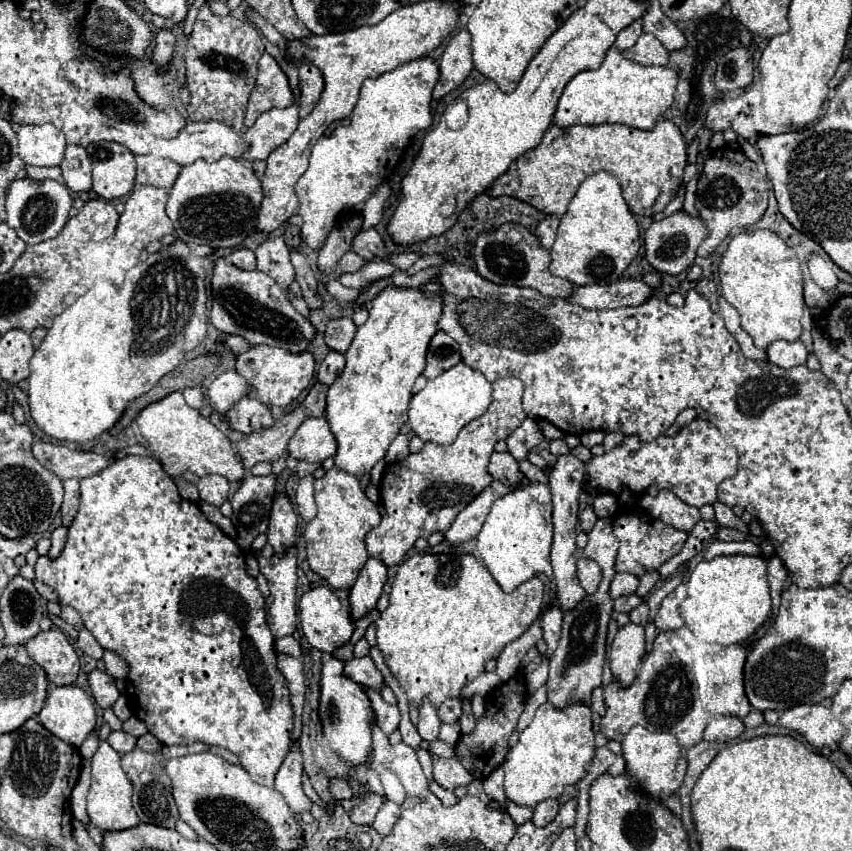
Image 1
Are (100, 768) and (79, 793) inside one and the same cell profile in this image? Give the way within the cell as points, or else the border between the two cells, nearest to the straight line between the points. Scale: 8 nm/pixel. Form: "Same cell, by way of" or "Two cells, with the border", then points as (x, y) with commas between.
Two cells, with the border (90, 821), (88, 811), (86, 808), (86, 798), (91, 786), (91, 760)

